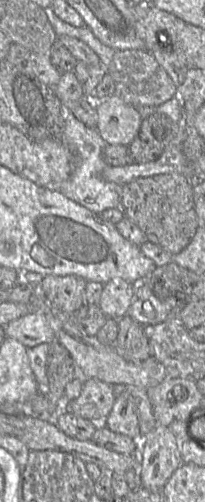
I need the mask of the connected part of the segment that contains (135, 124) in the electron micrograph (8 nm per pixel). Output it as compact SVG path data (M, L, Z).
M113 94L95 102L97 131L111 145L128 146L139 132L142 116L139 110Z

